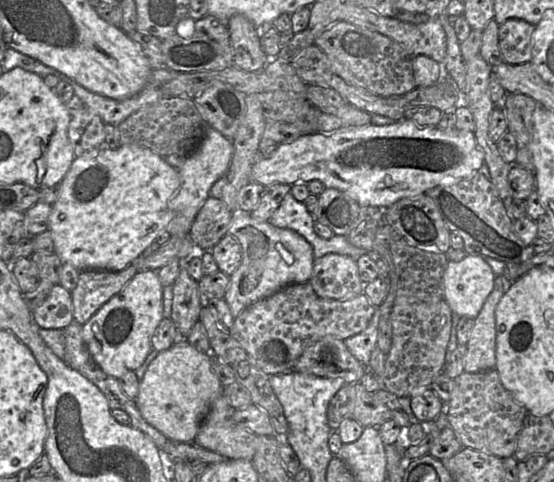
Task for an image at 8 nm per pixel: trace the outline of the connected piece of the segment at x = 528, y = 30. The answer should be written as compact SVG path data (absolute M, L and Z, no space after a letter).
M514 18L499 26L498 41L503 63L519 65L531 62L534 29L534 25Z

